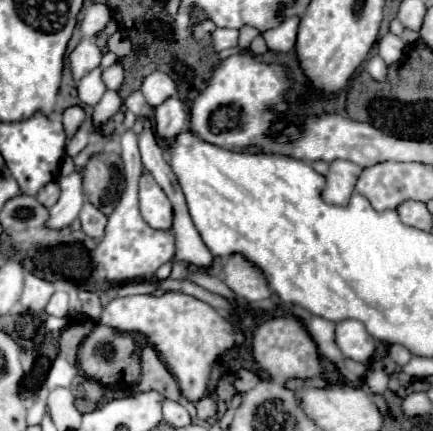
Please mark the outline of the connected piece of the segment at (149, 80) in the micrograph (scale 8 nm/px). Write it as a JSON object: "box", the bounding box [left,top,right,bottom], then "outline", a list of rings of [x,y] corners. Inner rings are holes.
{"box":[141,72,175,108],"outline":[[[153,72],[149,74],[145,80],[143,80],[143,86],[141,86],[145,98],[147,98],[147,104],[151,108],[159,106],[165,98],[173,96],[175,94],[175,82],[165,74],[165,72]]]}

